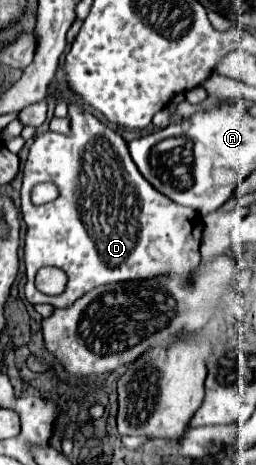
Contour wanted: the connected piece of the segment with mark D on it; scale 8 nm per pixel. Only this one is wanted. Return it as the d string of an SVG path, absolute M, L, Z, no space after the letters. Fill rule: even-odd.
M70 103L70 133L42 133L36 135L30 145L26 167L24 167L24 183L22 183L22 219L28 225L26 241L24 241L24 263L26 263L26 299L36 303L50 303L54 307L68 307L86 291L116 283L116 281L132 281L132 279L150 279L154 275L176 273L186 275L200 263L200 239L202 239L202 221L200 215L190 209L166 199L166 195L158 193L146 179L138 173L134 165L128 143L110 127L100 123L92 113L84 111L82 105ZM38 183L54 183L58 187L58 197L44 205L34 205L30 199L30 191ZM40 267L58 267L66 273L68 283L60 295L44 295L34 287L34 275Z

